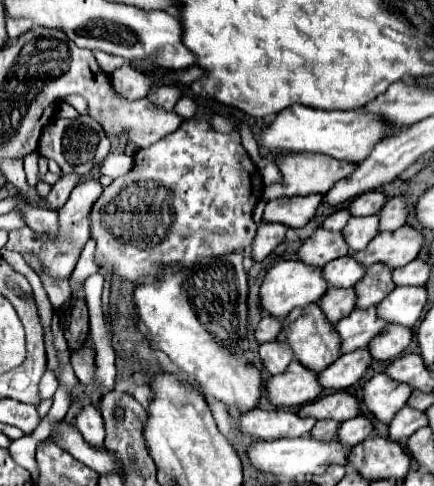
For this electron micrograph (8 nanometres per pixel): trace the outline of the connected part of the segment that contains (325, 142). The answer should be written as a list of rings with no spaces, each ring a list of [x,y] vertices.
[[[293,104],[279,112],[277,118],[263,128],[259,146],[273,154],[289,154],[289,152],[317,152],[327,154],[337,160],[361,162],[369,156],[371,148],[387,134],[385,122],[379,116],[371,116],[365,112],[321,112],[315,108],[305,108],[301,104]]]

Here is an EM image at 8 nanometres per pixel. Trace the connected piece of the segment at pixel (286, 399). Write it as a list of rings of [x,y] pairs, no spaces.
[[[293,360],[283,374],[271,376],[267,382],[267,398],[279,408],[303,406],[321,394],[323,388],[317,380],[317,372],[305,368],[299,360]]]

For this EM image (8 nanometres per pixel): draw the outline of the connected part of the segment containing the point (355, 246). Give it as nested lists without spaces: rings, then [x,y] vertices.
[[[379,214],[373,216],[355,216],[343,228],[343,236],[351,250],[363,250],[379,234]]]

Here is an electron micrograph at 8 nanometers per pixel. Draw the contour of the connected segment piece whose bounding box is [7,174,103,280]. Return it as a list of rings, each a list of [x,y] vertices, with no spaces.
[[[97,174],[87,176],[81,184],[77,184],[77,188],[71,192],[67,204],[59,210],[59,220],[61,220],[61,236],[59,240],[53,244],[49,244],[45,238],[37,238],[35,232],[29,232],[29,228],[19,228],[19,230],[11,230],[9,232],[9,242],[7,248],[15,250],[15,252],[29,252],[33,256],[39,258],[41,264],[41,272],[47,274],[53,280],[67,280],[77,264],[77,258],[85,246],[85,242],[89,240],[89,208],[93,208],[93,204],[97,202],[97,196],[101,196],[103,186],[99,182]]]

